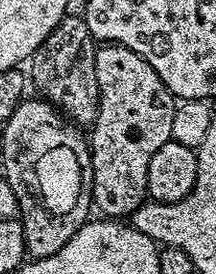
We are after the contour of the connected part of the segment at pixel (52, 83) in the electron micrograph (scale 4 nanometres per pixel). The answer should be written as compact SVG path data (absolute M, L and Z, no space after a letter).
M67 16L52 28L44 44L40 44L38 51L28 60L33 89L35 86L43 99L79 128L93 127L98 115L95 49L96 39L88 32L85 17Z

